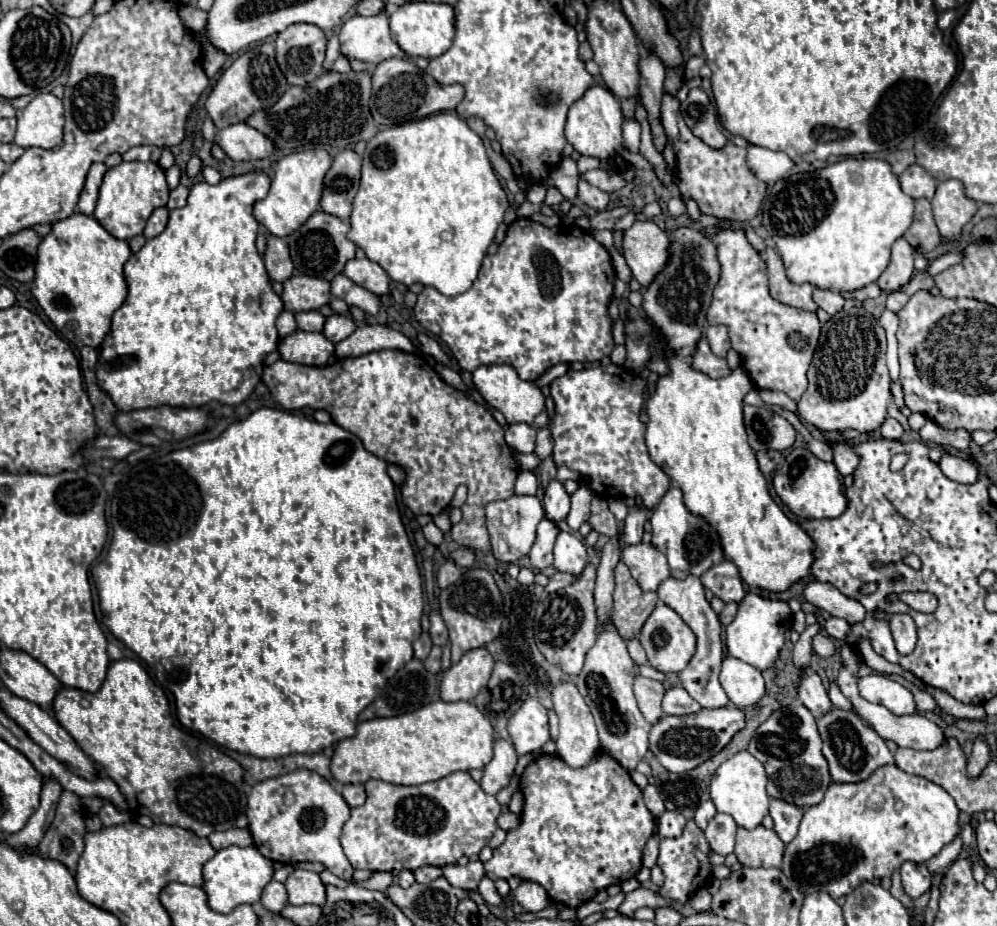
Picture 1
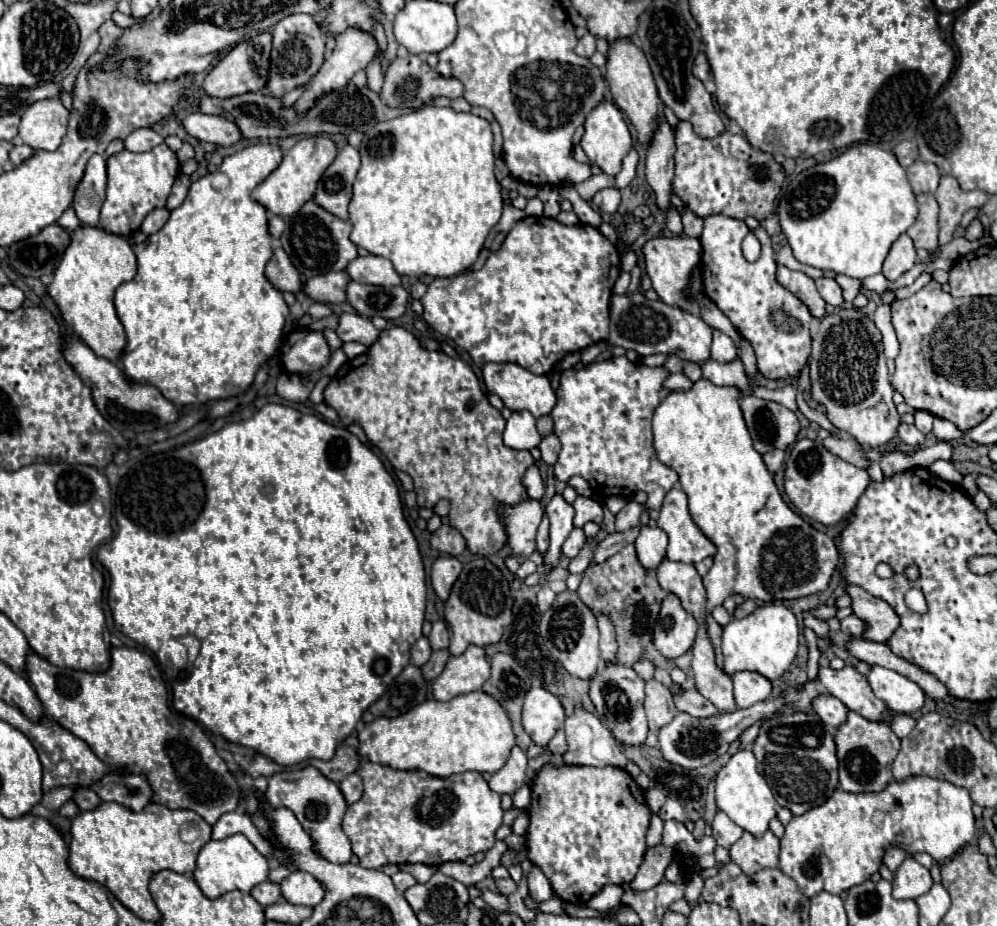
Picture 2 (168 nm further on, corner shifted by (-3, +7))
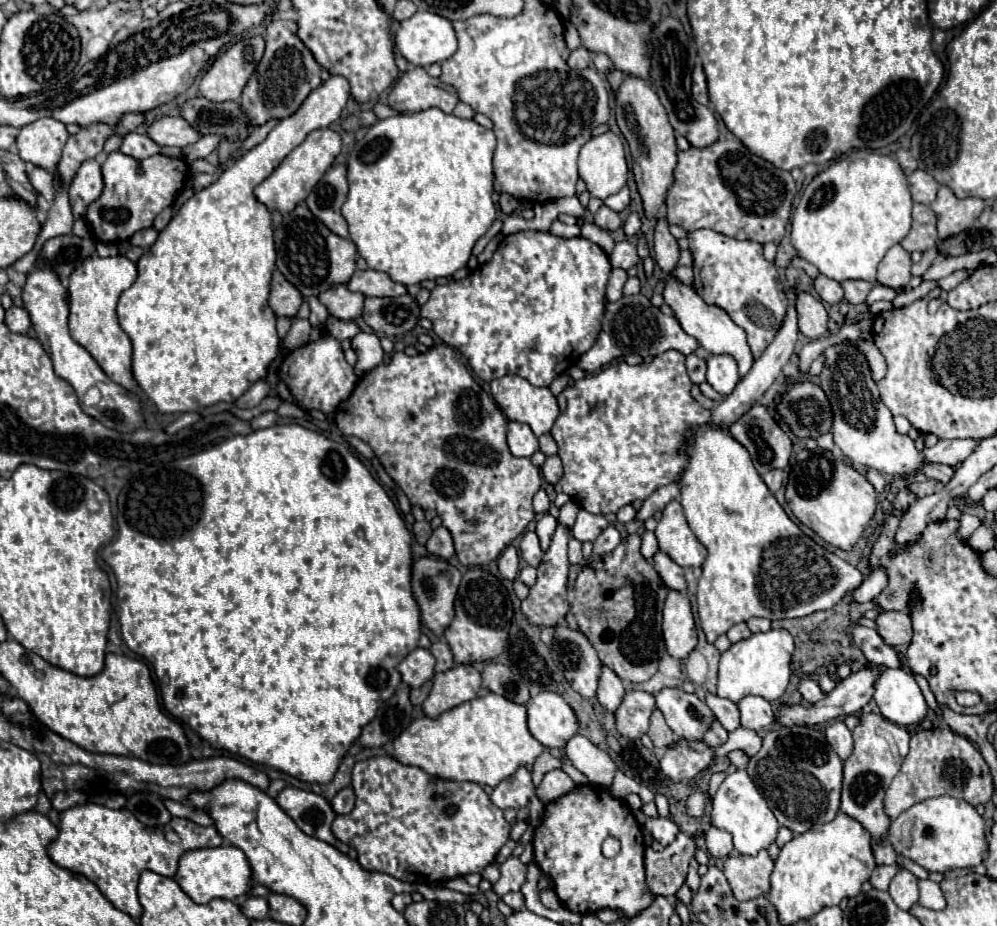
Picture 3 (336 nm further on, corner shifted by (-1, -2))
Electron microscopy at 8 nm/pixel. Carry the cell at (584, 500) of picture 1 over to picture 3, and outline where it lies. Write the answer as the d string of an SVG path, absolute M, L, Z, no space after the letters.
M579 510L577 514L577 520L575 520L575 526L571 528L573 536L579 540L579 542L585 542L585 540L595 540L605 528L607 528L607 520L603 514L591 514L587 510Z

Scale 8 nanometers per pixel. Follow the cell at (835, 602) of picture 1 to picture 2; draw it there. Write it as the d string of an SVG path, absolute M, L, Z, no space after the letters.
M849 585L847 593L853 599L853 611L859 619L867 621L867 633L863 633L863 639L867 641L887 641L899 627L901 619L893 611L893 607L867 593L865 589L857 585Z

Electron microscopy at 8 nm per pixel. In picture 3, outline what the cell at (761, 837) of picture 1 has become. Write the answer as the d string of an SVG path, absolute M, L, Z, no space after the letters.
M767 850L757 856L729 856L725 858L725 876L737 900L751 900L769 892L769 876L773 860Z

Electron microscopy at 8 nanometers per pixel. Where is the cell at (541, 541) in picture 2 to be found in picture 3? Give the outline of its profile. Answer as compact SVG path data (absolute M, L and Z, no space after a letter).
M545 514L537 522L537 536L539 536L539 542L541 542L541 550L543 552L549 548L549 542L551 542L551 536L555 532L555 526L557 526L557 520L551 514Z

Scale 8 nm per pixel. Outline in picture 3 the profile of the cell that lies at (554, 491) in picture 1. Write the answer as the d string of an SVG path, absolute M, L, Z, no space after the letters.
M557 522L557 530L553 534L551 546L543 556L543 562L537 566L537 582L531 588L529 596L523 600L521 610L527 616L527 620L531 624L537 626L557 626L559 620L565 618L565 614L569 612L569 600L567 600L567 570L569 570L569 560L567 560L567 542L569 542L571 534L569 528L561 522Z

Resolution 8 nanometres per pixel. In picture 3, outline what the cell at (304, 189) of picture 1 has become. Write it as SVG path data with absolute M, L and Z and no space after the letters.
M329 128L311 132L293 152L287 154L287 158L273 170L273 174L255 188L255 198L269 210L289 214L293 206L299 206L309 196L309 190L313 190L313 186L321 180L321 176L327 172L327 168L333 164L339 152L341 152L341 138L337 132Z

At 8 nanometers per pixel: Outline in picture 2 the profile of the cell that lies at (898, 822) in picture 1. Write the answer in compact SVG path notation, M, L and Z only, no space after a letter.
M909 777L901 783L891 781L881 793L847 793L837 789L827 803L807 811L803 817L793 817L785 825L779 869L797 883L803 895L811 899L821 891L841 895L841 891L867 881L875 871L879 871L883 853L889 847L901 847L907 853L929 853L937 863L943 863L975 841L975 817L971 807L973 801L967 789L933 777Z

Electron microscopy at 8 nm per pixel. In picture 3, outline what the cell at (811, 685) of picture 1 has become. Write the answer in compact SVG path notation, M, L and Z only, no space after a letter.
M835 720L835 722L827 724L825 736L827 736L827 742L831 744L831 748L835 750L835 754L841 760L845 760L851 754L853 740L851 740L851 732L847 730L847 726L845 726L843 720Z

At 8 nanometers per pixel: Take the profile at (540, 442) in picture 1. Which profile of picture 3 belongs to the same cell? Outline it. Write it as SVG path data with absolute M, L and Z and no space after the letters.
M547 456L545 464L541 466L541 472L543 472L543 478L549 484L555 484L561 478L561 474L563 474L563 466L561 466L559 456Z

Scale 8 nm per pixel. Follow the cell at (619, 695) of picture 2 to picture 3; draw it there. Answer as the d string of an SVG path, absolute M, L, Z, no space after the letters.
M627 690L621 706L615 710L615 726L623 738L639 740L649 728L649 716L655 708L655 698L647 692Z

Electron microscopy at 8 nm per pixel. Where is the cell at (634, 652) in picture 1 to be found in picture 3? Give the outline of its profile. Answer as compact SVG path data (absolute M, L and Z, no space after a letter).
M663 688L655 700L669 728L679 738L701 740L713 720L713 712L707 708L707 704L681 688Z

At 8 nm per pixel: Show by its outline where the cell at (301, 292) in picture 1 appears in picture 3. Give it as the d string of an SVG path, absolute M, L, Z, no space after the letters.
M345 284L333 286L319 294L319 302L329 310L331 316L341 320L353 320L361 316L365 296L359 292L351 292Z

